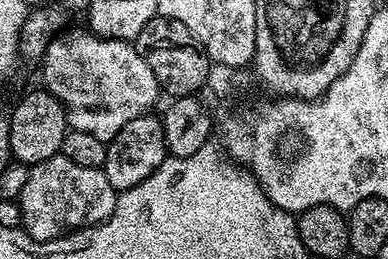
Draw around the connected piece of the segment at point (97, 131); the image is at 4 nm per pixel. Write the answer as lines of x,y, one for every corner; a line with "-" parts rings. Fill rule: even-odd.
64,30
48,45
41,60
44,84
63,102
70,130
93,133
97,141
108,144
129,121
154,108
151,106
161,99
159,82
130,42
102,39
90,30
82,30

